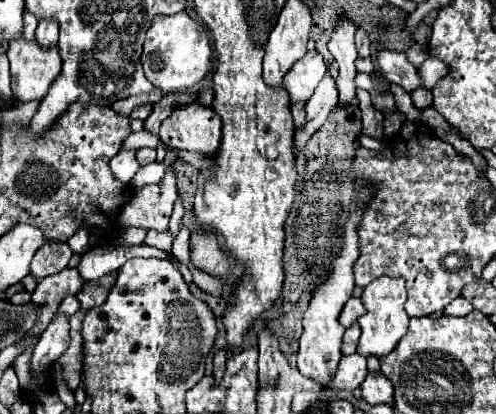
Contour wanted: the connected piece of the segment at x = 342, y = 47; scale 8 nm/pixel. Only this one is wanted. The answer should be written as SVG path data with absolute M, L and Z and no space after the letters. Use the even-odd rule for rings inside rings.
M342 20L336 24L336 32L332 36L332 40L328 42L328 50L334 56L336 64L338 64L338 78L336 78L336 86L340 92L340 108L346 108L354 98L356 98L356 66L354 60L358 58L356 46L354 46L354 32L356 28L352 26L352 22Z

